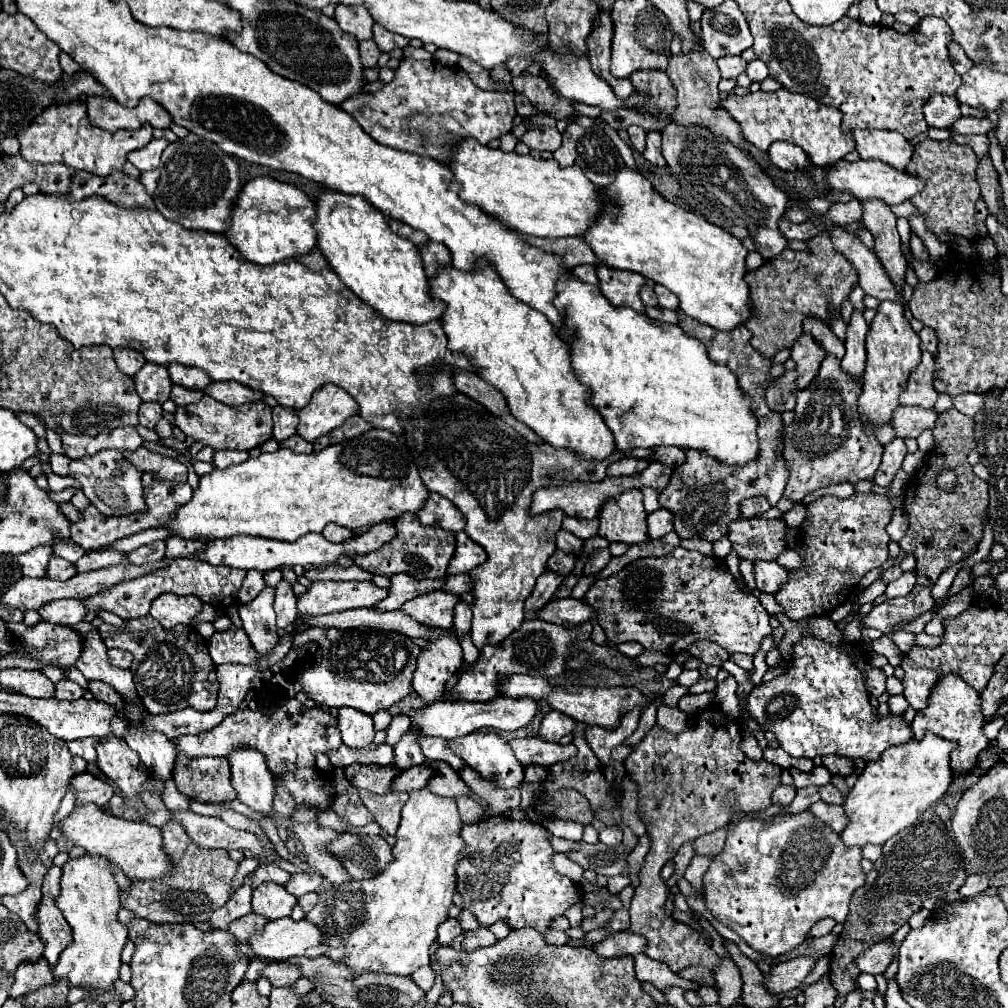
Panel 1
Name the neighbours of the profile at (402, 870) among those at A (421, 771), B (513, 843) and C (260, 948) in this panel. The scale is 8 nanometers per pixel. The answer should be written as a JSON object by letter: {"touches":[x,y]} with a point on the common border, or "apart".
{"A":{"touches":[418,789]},"B":{"touches":[460,857]},"C":{"touches":[320,930]}}

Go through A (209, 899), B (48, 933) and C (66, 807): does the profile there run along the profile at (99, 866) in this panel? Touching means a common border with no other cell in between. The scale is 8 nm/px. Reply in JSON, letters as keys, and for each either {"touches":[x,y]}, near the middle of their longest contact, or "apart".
{"A":{"touches":[120,898]},"B":{"touches":[69,927]},"C":"apart"}

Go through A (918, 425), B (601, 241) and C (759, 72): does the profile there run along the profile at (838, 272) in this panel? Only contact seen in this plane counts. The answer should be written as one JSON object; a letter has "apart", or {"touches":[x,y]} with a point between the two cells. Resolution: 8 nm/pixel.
{"A":"apart","B":{"touches":[749,297]},"C":"apart"}

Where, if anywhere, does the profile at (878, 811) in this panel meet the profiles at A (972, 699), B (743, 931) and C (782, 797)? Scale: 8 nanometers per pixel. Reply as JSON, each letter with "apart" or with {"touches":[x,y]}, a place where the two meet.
{"A":{"touches":[945,739]},"B":{"touches":[847,845]},"C":"apart"}

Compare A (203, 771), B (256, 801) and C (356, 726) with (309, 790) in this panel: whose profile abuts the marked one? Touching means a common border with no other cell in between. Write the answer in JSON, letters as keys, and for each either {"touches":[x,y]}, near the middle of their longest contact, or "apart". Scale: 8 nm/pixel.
{"A":{"touches":[201,755]},"B":{"touches":[263,757]},"C":{"touches":[337,726]}}

